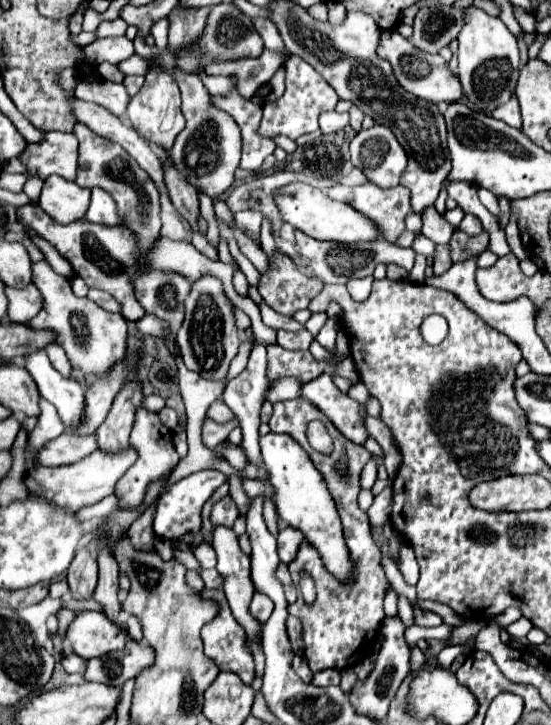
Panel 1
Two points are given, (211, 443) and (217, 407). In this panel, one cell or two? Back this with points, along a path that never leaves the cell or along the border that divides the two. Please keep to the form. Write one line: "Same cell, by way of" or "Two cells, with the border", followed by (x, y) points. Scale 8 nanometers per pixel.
Two cells, with the border (206, 418), (213, 419), (214, 421), (216, 421), (216, 423), (221, 424), (229, 423), (230, 421), (233, 421), (235, 418)

